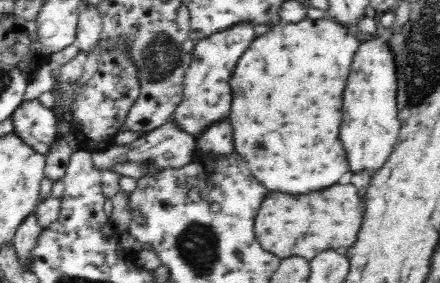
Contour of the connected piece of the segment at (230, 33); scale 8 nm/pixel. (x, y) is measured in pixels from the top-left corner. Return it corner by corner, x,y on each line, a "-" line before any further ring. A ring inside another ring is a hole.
236,22
222,30
210,34
208,38
202,38
196,42
193,57
187,70
184,81
184,96
180,105
173,112
172,119
186,132
198,136
208,124
226,118
230,114
230,76
234,72
237,60
248,50
248,47
256,38
254,22

